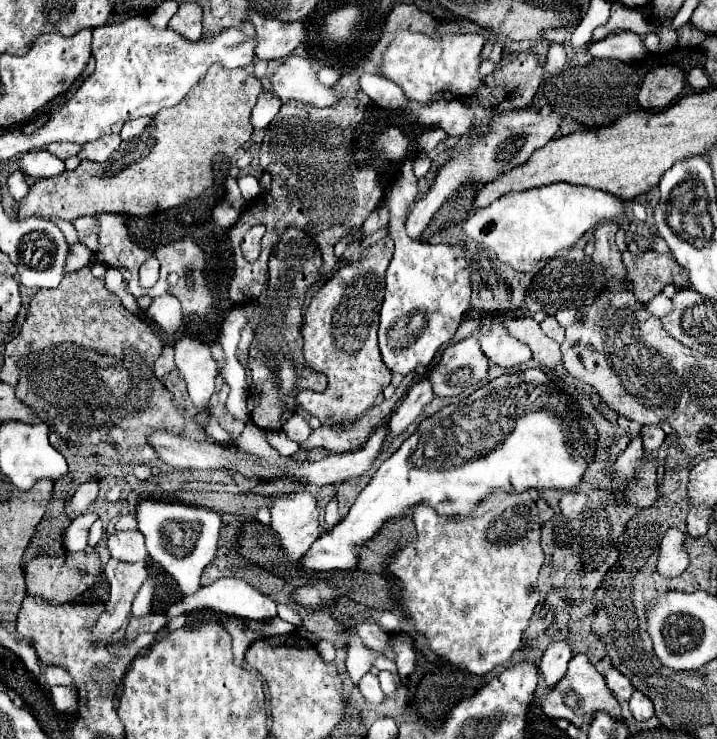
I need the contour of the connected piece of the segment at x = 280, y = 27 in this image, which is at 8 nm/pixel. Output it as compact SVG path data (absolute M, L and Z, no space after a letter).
M250 11L250 19L256 27L256 55L258 59L274 61L292 55L292 51L304 43L306 27L302 21L280 23L276 19L264 19L258 13Z

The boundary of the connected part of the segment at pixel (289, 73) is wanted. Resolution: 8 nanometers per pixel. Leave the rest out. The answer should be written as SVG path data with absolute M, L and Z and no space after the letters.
M292 55L272 75L272 93L282 103L296 99L320 109L336 105L344 95L338 93L334 87L322 85L316 73L318 71L312 59Z

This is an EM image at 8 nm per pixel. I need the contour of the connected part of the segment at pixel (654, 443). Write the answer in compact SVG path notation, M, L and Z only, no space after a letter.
M648 425L644 431L642 431L642 439L644 439L644 451L650 453L650 451L656 451L662 441L664 441L666 433L658 427L658 425Z

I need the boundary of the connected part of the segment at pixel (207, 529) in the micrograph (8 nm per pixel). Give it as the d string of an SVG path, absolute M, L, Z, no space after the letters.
M144 499L136 505L138 529L146 537L146 549L150 557L160 563L180 585L184 595L192 595L200 589L200 575L204 567L214 559L220 515L212 509L182 505L182 503L164 503L154 499Z

